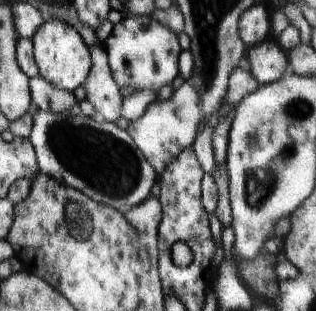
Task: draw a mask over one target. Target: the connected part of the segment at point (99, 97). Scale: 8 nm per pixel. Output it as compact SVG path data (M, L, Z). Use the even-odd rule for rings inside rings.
M102 46L90 48L93 66L86 82L86 100L96 109L98 117L106 122L115 123L121 117L122 96L110 71L106 52Z

